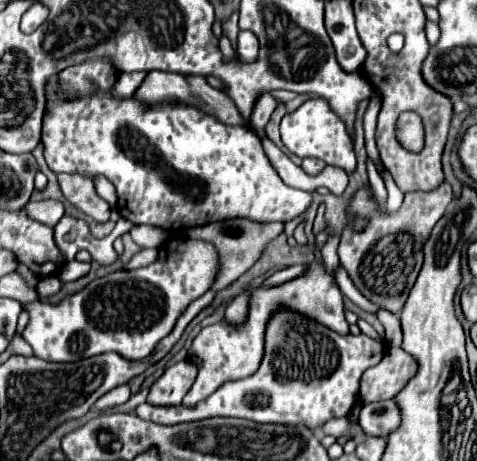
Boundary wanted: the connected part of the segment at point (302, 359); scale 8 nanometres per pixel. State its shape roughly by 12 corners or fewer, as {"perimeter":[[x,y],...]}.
{"perimeter":[[281,307],[257,373],[163,425],[207,417],[315,429],[345,417],[387,345]]}

